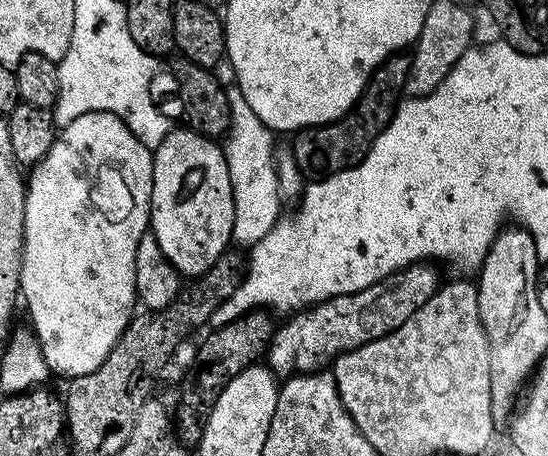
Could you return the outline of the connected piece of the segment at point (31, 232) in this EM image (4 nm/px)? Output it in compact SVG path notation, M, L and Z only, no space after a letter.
M88 112L84 116L76 116L76 120L72 120L66 126L61 127L61 129L57 131L50 151L42 157L41 162L37 163L36 168L29 171L28 185L26 188L26 215L24 216L24 240L26 242L22 246L22 271L20 272L20 284L18 285L18 288L21 301L23 303L26 301L26 310L30 313L31 324L29 323L29 325L32 327L32 333L34 337L38 339L40 348L44 352L44 360L55 375L63 374L63 379L69 380L72 378L79 378L88 372L96 372L96 368L100 368L100 364L104 364L108 352L112 352L116 340L126 331L126 325L130 323L131 317L135 313L136 299L138 296L138 293L136 292L136 248L140 244L142 237L150 230L150 201L152 200L152 184L154 183L152 180L153 171L154 156L151 147L145 146L145 144L143 144L143 142L141 142L138 137L132 133L128 127L126 127L124 120L120 120L120 116L116 116L112 112Z

